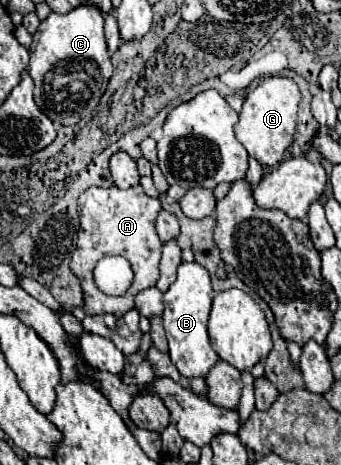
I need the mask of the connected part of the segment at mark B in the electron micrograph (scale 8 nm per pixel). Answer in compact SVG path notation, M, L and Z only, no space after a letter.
M182 262L176 282L164 292L164 328L170 344L170 358L186 378L206 376L219 360L208 338L208 316L212 308L212 282L208 270L198 262Z

